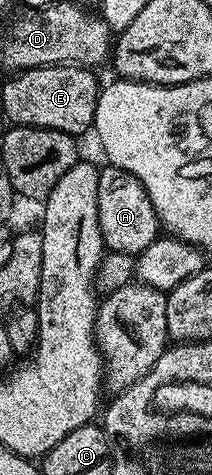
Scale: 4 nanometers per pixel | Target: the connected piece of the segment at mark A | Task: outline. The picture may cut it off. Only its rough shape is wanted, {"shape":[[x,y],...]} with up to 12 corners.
{"shape":[[120,167],[97,181],[107,251],[138,257],[160,238],[149,193]]}

